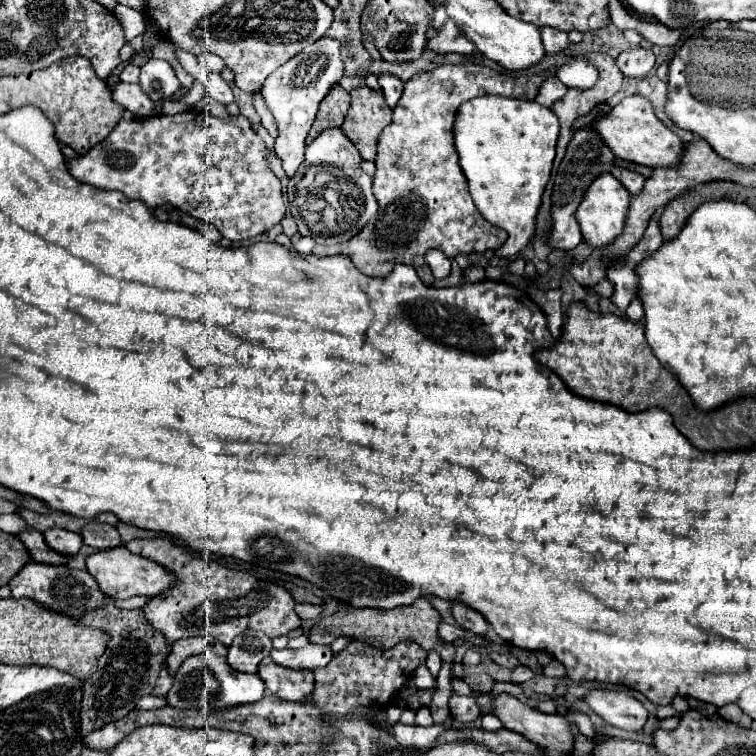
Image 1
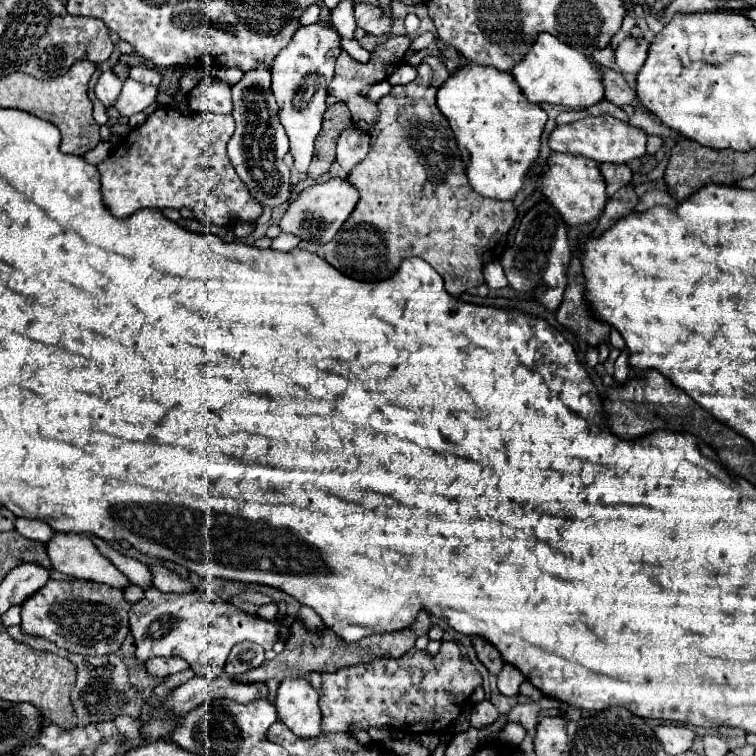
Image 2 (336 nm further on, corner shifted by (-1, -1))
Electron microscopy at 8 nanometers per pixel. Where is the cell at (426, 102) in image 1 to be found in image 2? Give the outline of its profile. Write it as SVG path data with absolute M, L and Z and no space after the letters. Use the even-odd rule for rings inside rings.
M424 57L418 65L418 75L414 81L392 87L390 93L378 101L380 115L370 131L370 153L348 173L346 179L358 189L360 195L352 215L330 243L308 245L302 241L300 247L314 251L332 267L356 281L388 279L404 259L420 257L442 275L446 291L454 297L484 283L482 267L490 261L498 261L504 253L506 235L516 221L516 209L512 201L498 201L478 195L468 183L456 137L446 117L436 107L436 91L440 89L440 83L444 83L444 77L448 79L448 69L440 57Z

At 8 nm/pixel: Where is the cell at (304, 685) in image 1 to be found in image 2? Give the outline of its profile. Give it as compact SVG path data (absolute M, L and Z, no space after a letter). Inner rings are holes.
M288 677L278 687L278 719L298 737L314 739L322 733L318 693L304 677Z

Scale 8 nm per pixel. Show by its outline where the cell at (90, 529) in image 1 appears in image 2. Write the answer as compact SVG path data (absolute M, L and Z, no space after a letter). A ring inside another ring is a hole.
M154 565L154 567L150 567L150 571L152 571L152 577L154 577L154 587L164 591L164 593L190 593L190 591L196 591L196 587L192 585L190 579L182 579L182 577L178 577L176 573L168 571L162 565Z

